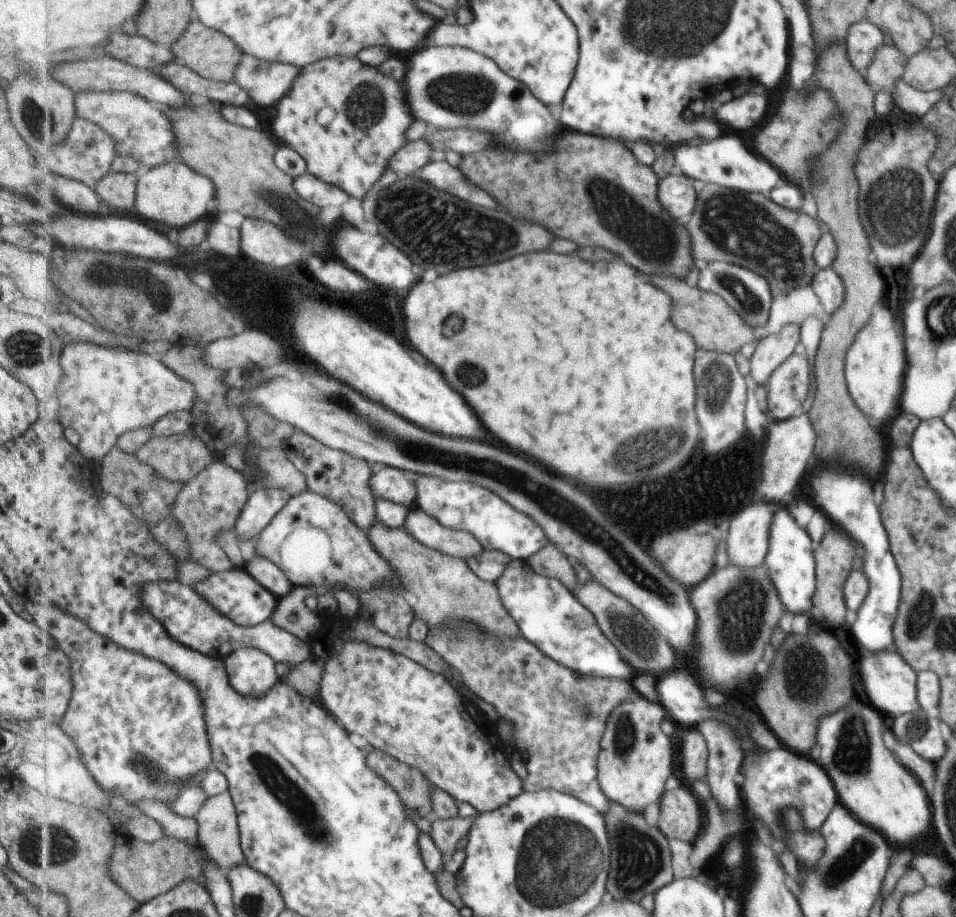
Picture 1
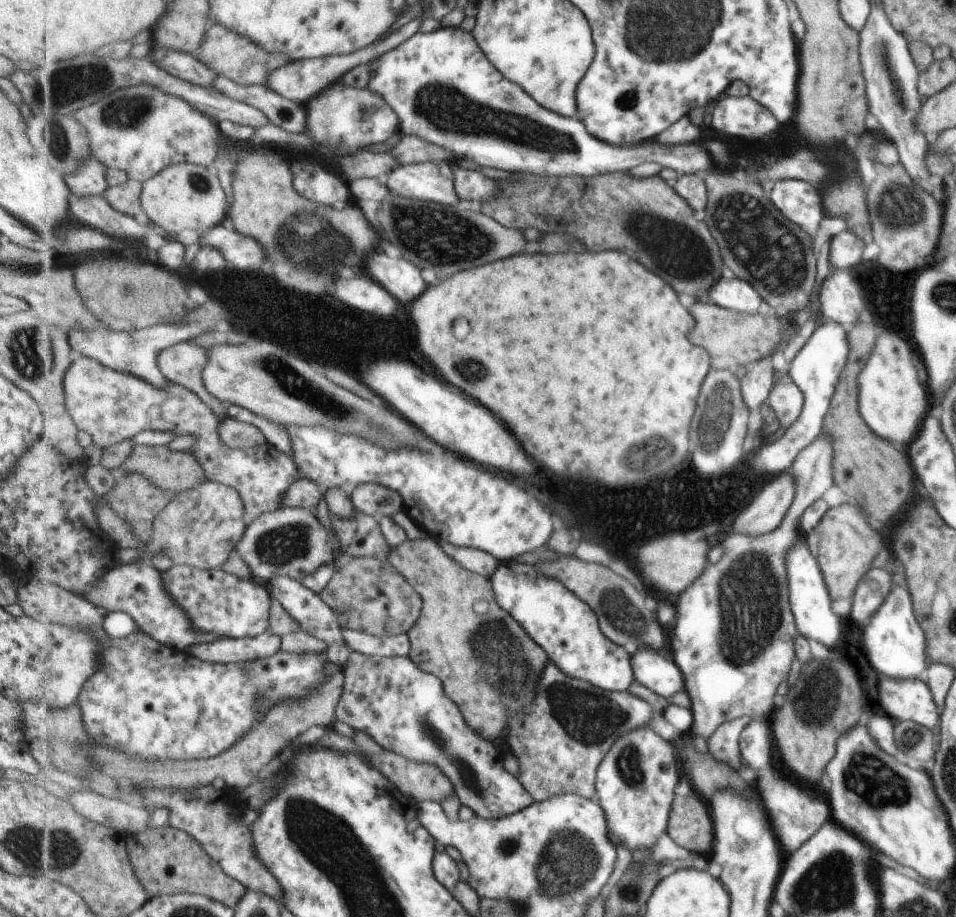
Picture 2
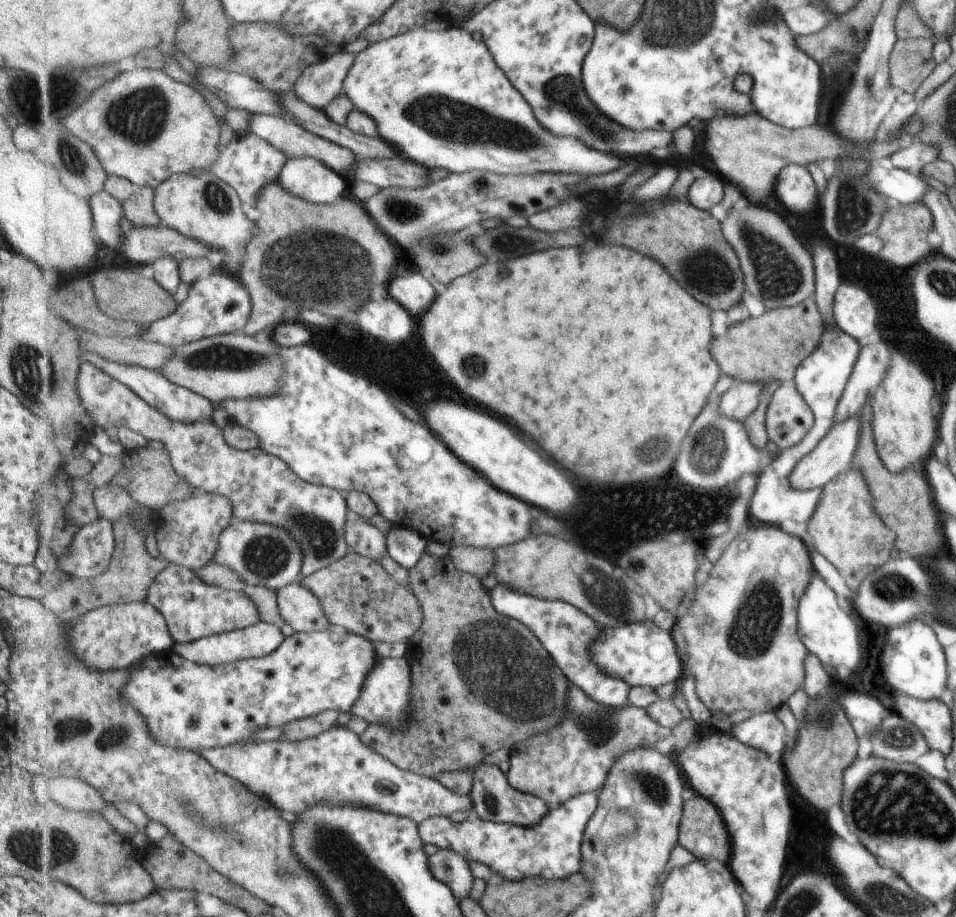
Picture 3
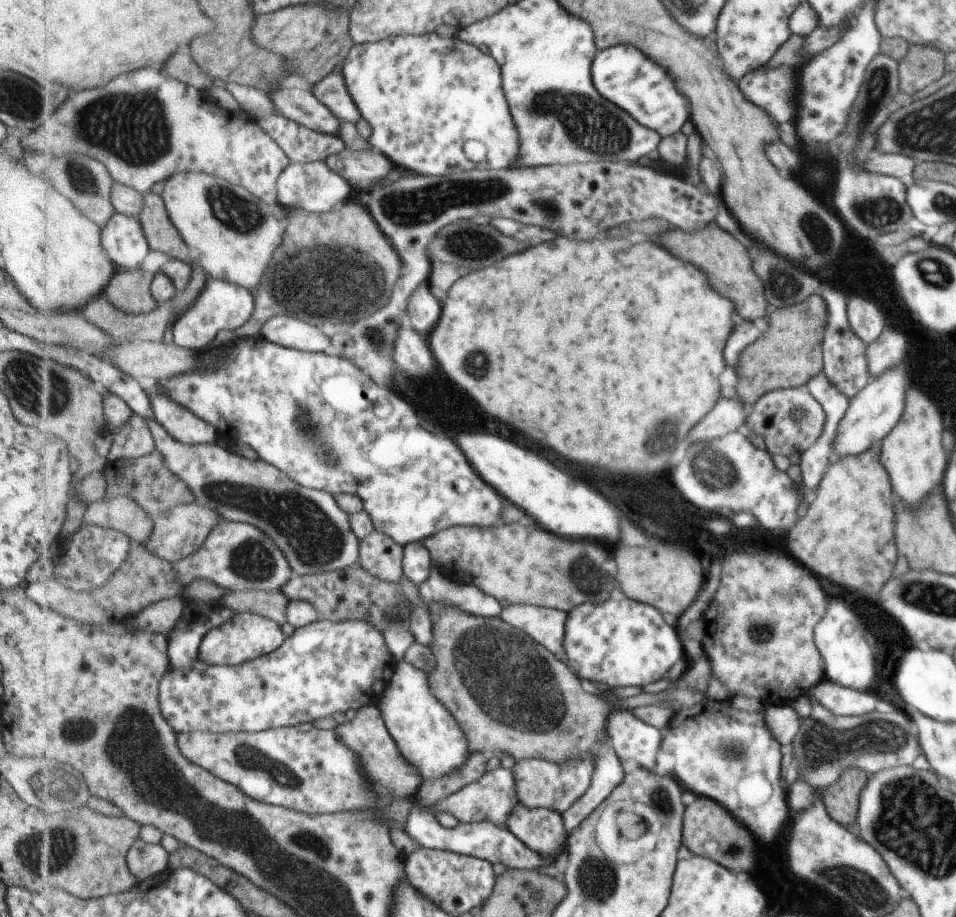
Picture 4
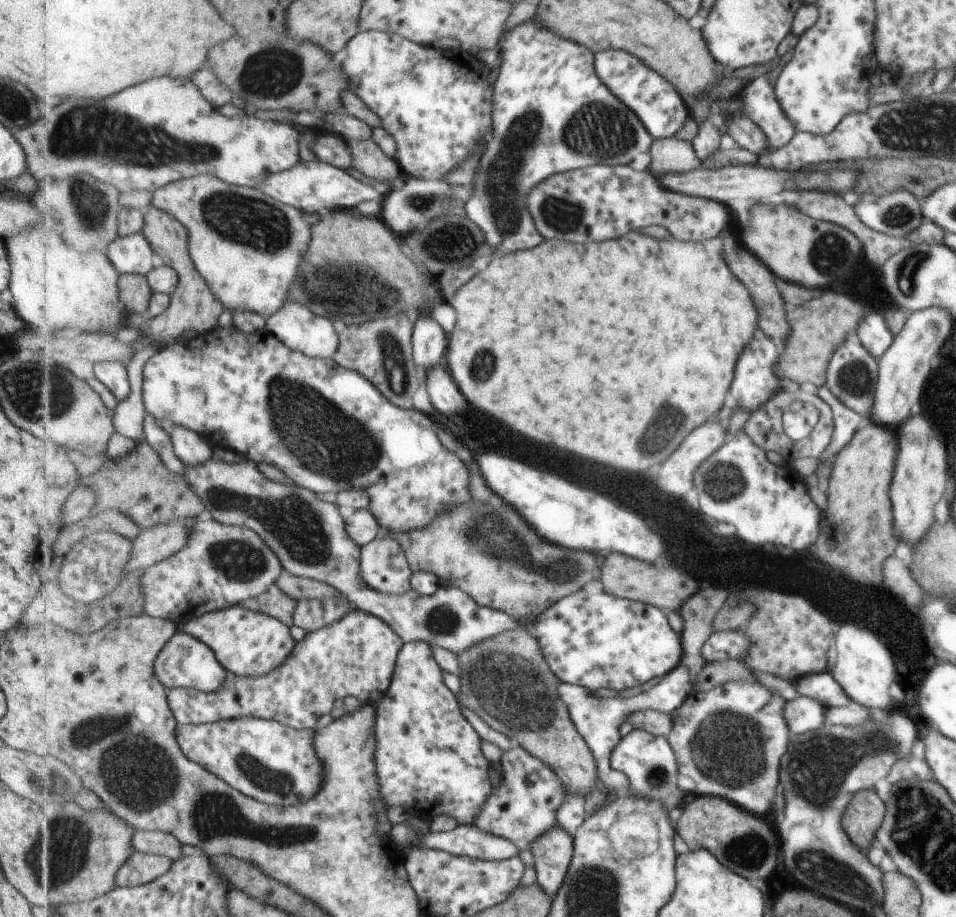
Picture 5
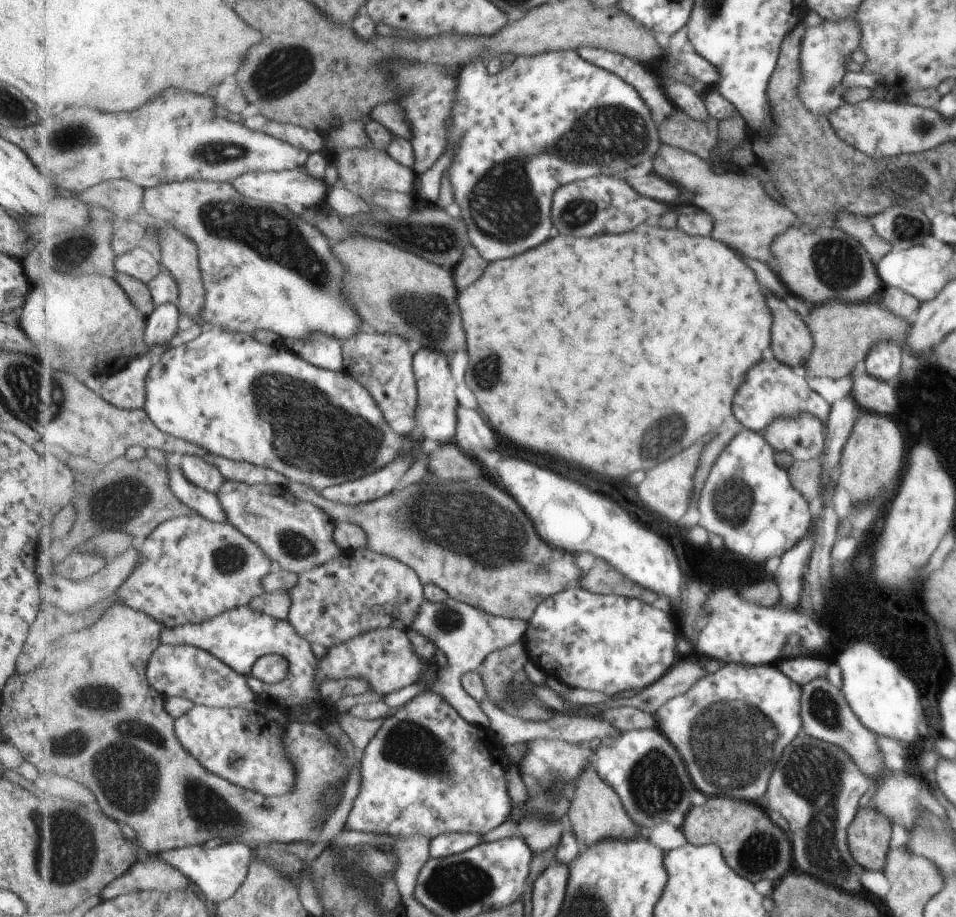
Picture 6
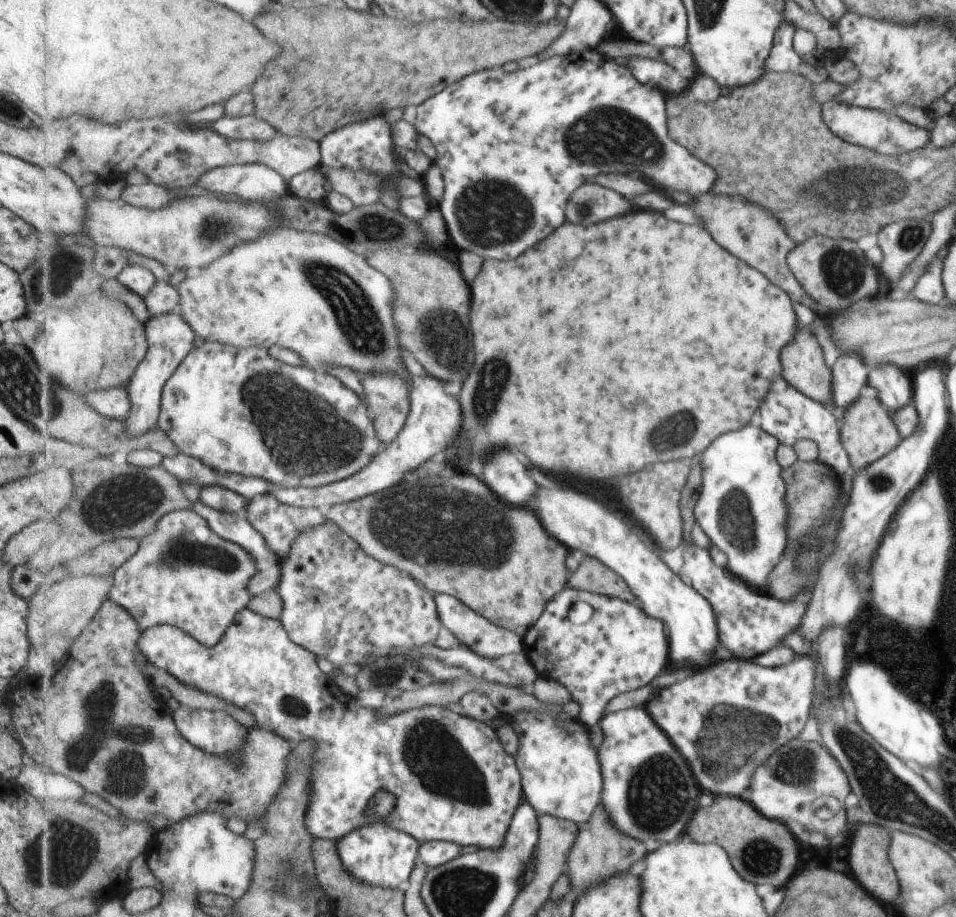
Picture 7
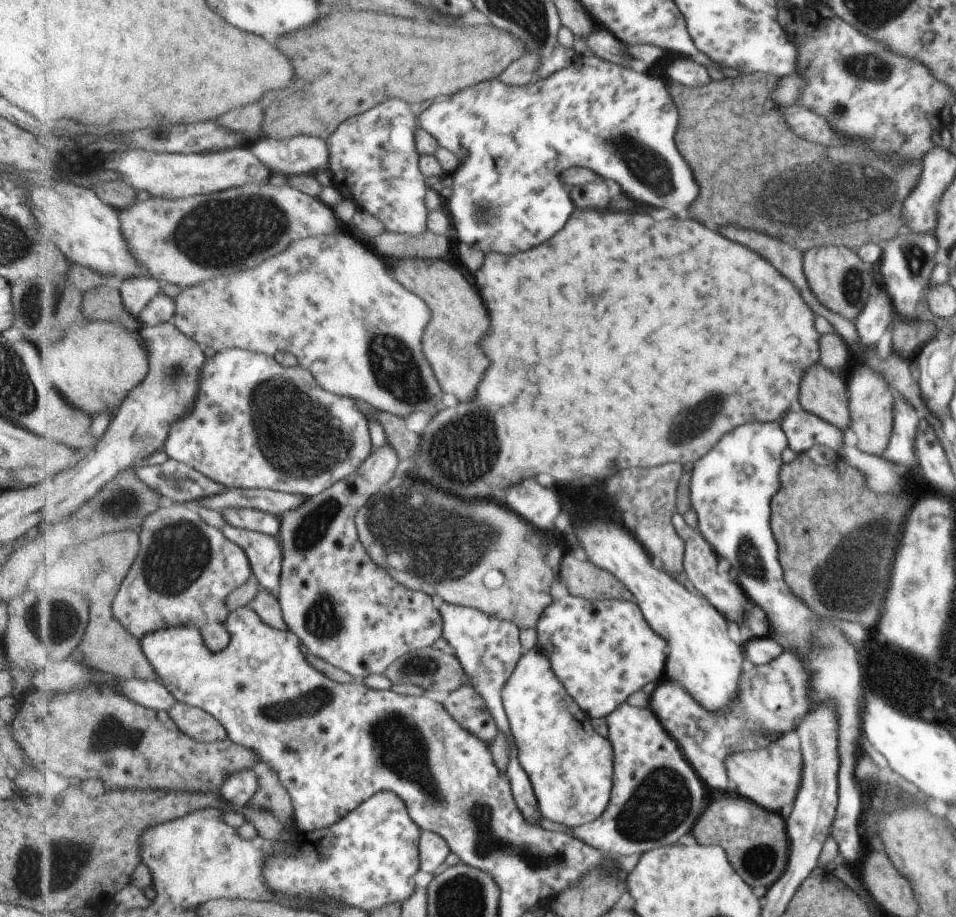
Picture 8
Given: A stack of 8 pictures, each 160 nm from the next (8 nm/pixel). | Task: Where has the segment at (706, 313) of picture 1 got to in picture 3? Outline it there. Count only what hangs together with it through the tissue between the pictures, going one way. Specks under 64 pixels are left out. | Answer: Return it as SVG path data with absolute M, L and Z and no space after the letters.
M809 299L799 305L792 307L783 307L778 309L766 309L764 313L757 317L745 316L741 322L736 322L725 329L725 338L715 336L713 346L713 358L721 368L721 373L733 378L736 382L762 382L765 384L771 381L780 382L792 381L797 366L805 360L820 345L822 333L821 318L815 310L813 299Z

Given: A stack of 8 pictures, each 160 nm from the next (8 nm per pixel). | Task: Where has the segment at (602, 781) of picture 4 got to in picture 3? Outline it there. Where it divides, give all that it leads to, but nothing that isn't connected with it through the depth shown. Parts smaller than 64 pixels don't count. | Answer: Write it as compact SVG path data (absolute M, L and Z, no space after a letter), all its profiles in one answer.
M600 791L587 792L577 795L554 809L549 809L549 816L545 816L537 826L515 826L515 824L501 824L488 821L479 816L467 818L462 822L453 822L449 818L437 816L429 818L419 825L423 842L434 845L439 849L450 849L463 855L468 860L474 860L487 866L495 874L503 874L507 880L523 880L533 876L545 880L566 880L569 876L581 873L583 870L583 842L585 830L589 820L596 814L599 805Z

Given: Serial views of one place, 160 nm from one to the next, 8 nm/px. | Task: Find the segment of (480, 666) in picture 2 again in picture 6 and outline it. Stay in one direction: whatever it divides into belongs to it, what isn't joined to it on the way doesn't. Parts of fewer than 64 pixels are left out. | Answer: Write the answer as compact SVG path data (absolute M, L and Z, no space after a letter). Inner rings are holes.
M521 642L512 644L500 651L489 653L489 656L486 656L484 668L482 666L481 670L478 670L478 672L487 687L486 698L492 700L500 709L503 709L509 714L513 714L513 716L523 717L525 720L531 722L547 722L547 720L551 720L557 712L551 708L547 708L547 706L533 694L534 686L532 685L532 679L529 678L528 668L526 667L527 664L531 662L528 652L529 650L527 650L524 642ZM591 763L576 778L576 789L573 792L567 818L571 822L573 832L579 838L583 837L587 846L595 844L604 838L630 839L640 833L640 827L628 813L622 798L608 782L601 778L595 764Z

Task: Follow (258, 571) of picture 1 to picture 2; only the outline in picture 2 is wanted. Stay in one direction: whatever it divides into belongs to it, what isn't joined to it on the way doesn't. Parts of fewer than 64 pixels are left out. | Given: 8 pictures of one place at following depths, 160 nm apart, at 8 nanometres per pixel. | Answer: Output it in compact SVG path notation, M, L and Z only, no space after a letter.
M288 576L275 577L267 586L273 599L277 599L299 622L301 628L313 636L320 638L327 643L325 652L326 661L344 666L348 660L350 650L345 645L345 638L341 634L341 626L337 620L336 611L331 605L323 602L316 592L306 587L302 581L295 580Z

